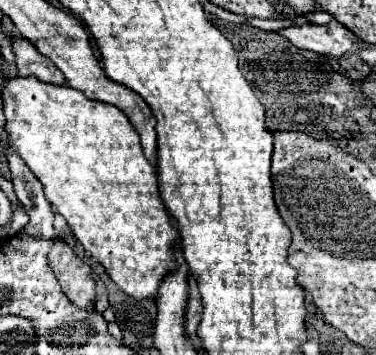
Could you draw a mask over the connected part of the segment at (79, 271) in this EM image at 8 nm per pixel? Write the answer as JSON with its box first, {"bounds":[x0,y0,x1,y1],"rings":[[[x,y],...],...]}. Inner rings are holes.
{"bounds":[48,237,94,307],"rings":[[[56,237],[52,243],[48,261],[58,283],[62,285],[62,291],[78,307],[94,305],[94,279],[90,265],[78,259],[64,239]]]}

